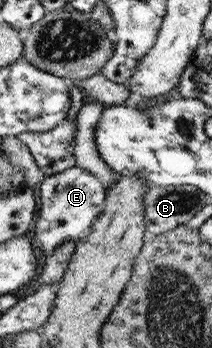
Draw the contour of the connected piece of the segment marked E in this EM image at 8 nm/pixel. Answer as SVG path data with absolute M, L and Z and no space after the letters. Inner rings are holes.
M76 166L46 176L36 190L38 217L35 219L34 231L38 247L42 249L38 253L39 257L42 254L45 258L51 256L64 241L86 237L91 225L106 207L107 192L103 183L90 170Z

